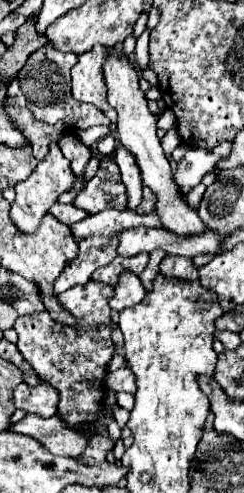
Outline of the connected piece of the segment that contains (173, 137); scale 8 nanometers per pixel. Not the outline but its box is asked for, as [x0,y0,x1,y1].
[161,129,181,153]

